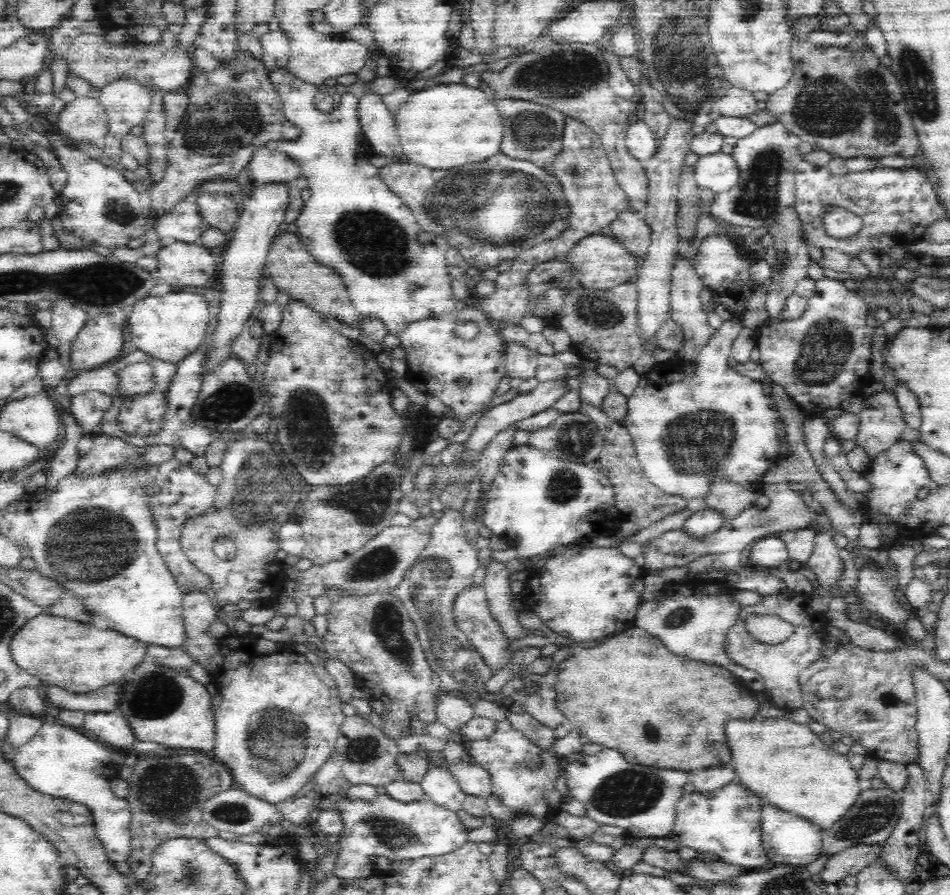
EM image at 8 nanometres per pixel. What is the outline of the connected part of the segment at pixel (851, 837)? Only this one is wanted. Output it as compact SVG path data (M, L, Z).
M880 788L880 790L864 790L858 800L854 802L854 806L848 810L848 814L838 820L830 832L822 832L822 850L820 850L820 856L826 852L826 854L838 854L846 848L852 848L856 844L878 844L880 848L884 846L884 842L892 836L898 820L900 820L900 814L902 814L902 798L904 794L902 792L894 792L890 788Z

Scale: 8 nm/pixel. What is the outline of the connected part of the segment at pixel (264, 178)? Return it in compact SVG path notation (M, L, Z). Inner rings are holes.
M260 148L248 166L250 180L258 186L268 186L268 184L296 184L298 178L302 178L300 166L284 152L270 150L270 148Z

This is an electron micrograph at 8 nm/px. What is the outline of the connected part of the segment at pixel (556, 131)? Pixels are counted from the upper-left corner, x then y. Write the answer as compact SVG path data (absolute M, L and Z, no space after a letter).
M498 100L496 110L504 122L504 138L502 138L502 154L520 162L534 162L540 168L550 168L554 158L562 152L562 138L566 116L548 106L538 106L524 100Z

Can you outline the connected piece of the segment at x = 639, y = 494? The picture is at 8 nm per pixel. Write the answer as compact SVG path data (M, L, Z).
M582 402L580 412L586 414L598 426L598 430L600 430L600 434L604 438L604 450L602 450L604 454L602 454L602 460L598 460L598 464L600 464L598 470L614 486L614 504L620 510L620 518L626 518L628 522L634 522L640 530L646 530L652 524L664 520L666 516L676 514L676 512L682 512L682 510L688 508L688 500L670 496L670 494L658 490L652 482L648 482L646 474L642 472L642 466L640 466L640 460L638 460L638 454L636 454L632 436L628 434L628 428L626 426L622 426L620 422L610 420L602 408L590 406L586 402Z

